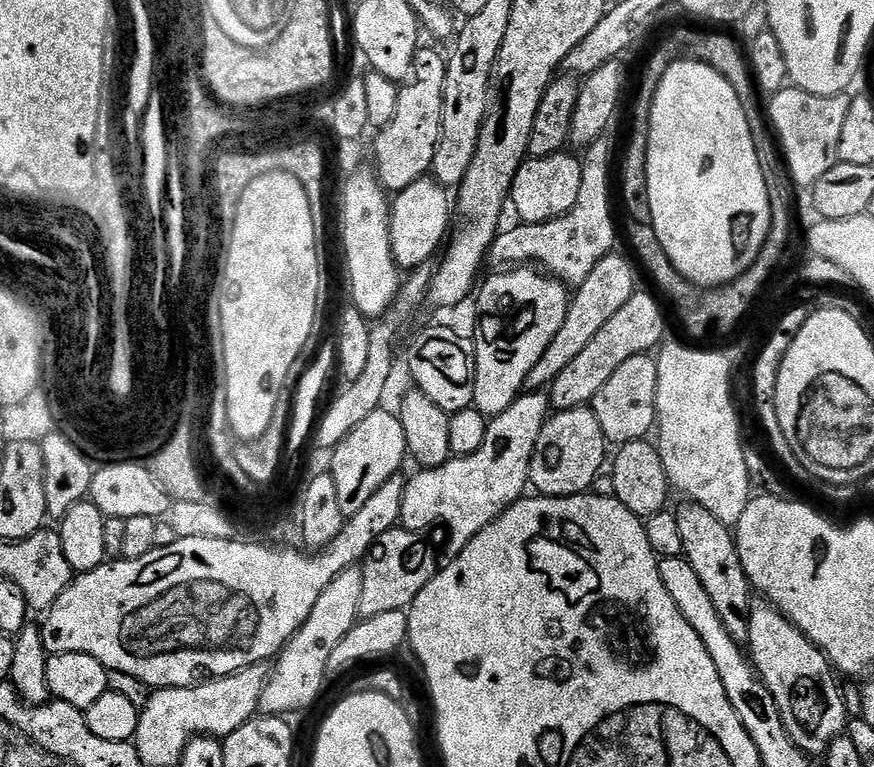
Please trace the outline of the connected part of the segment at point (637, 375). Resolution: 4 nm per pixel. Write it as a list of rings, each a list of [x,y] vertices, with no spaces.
[[[645,354],[643,356],[635,356],[629,358],[628,361],[622,362],[622,366],[618,366],[618,370],[614,370],[614,375],[610,377],[606,383],[602,386],[602,390],[598,390],[598,394],[594,394],[592,403],[590,405],[594,418],[598,418],[598,426],[602,426],[602,434],[604,435],[605,441],[609,445],[619,446],[622,444],[629,444],[635,440],[645,439],[649,434],[648,431],[653,431],[656,428],[656,399],[658,398],[658,366],[656,365],[655,359],[651,355]]]

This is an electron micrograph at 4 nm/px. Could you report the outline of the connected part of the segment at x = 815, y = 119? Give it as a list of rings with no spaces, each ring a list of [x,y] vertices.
[[[785,86],[771,100],[772,105],[767,105],[766,116],[793,185],[800,190],[811,190],[815,188],[818,178],[822,178],[822,174],[839,161],[838,142],[842,142],[842,126],[846,122],[846,114],[850,114],[853,97],[848,94],[819,96],[795,86]]]

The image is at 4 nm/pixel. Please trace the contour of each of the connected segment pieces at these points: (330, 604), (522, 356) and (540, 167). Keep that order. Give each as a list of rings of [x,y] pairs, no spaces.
[[[359,566],[354,568],[347,568],[342,570],[342,574],[338,578],[334,578],[334,582],[330,582],[330,586],[326,586],[326,590],[322,590],[322,598],[318,598],[318,602],[314,602],[314,610],[310,610],[310,618],[306,618],[306,622],[288,639],[287,644],[280,651],[280,655],[275,657],[274,663],[271,665],[268,673],[268,680],[264,683],[264,689],[262,690],[262,698],[260,699],[259,711],[264,714],[271,714],[274,716],[283,717],[284,712],[296,712],[299,708],[308,708],[316,699],[320,696],[320,691],[324,688],[324,680],[328,676],[326,670],[326,662],[330,662],[330,653],[334,651],[334,646],[338,646],[338,642],[342,642],[342,638],[346,638],[346,634],[350,634],[350,630],[356,624],[358,617],[360,616],[360,603],[362,602],[362,570]]]
[[[512,266],[507,270],[496,270],[496,273],[483,284],[484,281],[479,285],[478,295],[475,297],[476,377],[472,403],[483,416],[491,418],[501,416],[514,403],[516,397],[524,392],[526,374],[534,370],[538,358],[546,354],[546,346],[554,342],[554,334],[562,330],[562,322],[566,322],[566,314],[570,307],[568,301],[570,288],[563,280],[558,280],[555,276],[532,266]]]
[[[565,150],[549,156],[533,156],[520,165],[514,174],[510,208],[516,211],[516,220],[522,224],[541,224],[572,211],[574,202],[582,199],[582,163]]]

